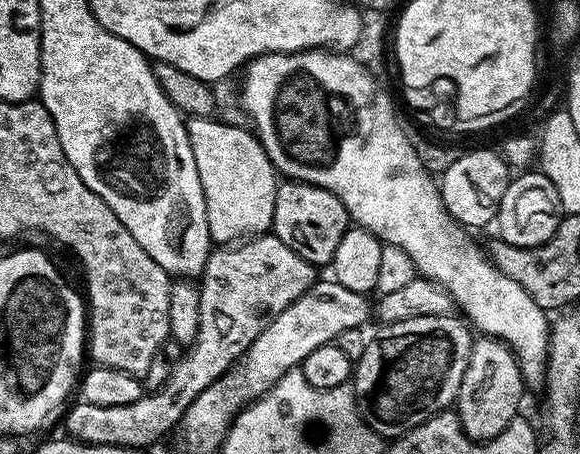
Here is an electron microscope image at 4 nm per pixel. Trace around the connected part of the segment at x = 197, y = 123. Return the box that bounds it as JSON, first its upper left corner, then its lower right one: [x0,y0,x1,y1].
[186,117,277,245]

